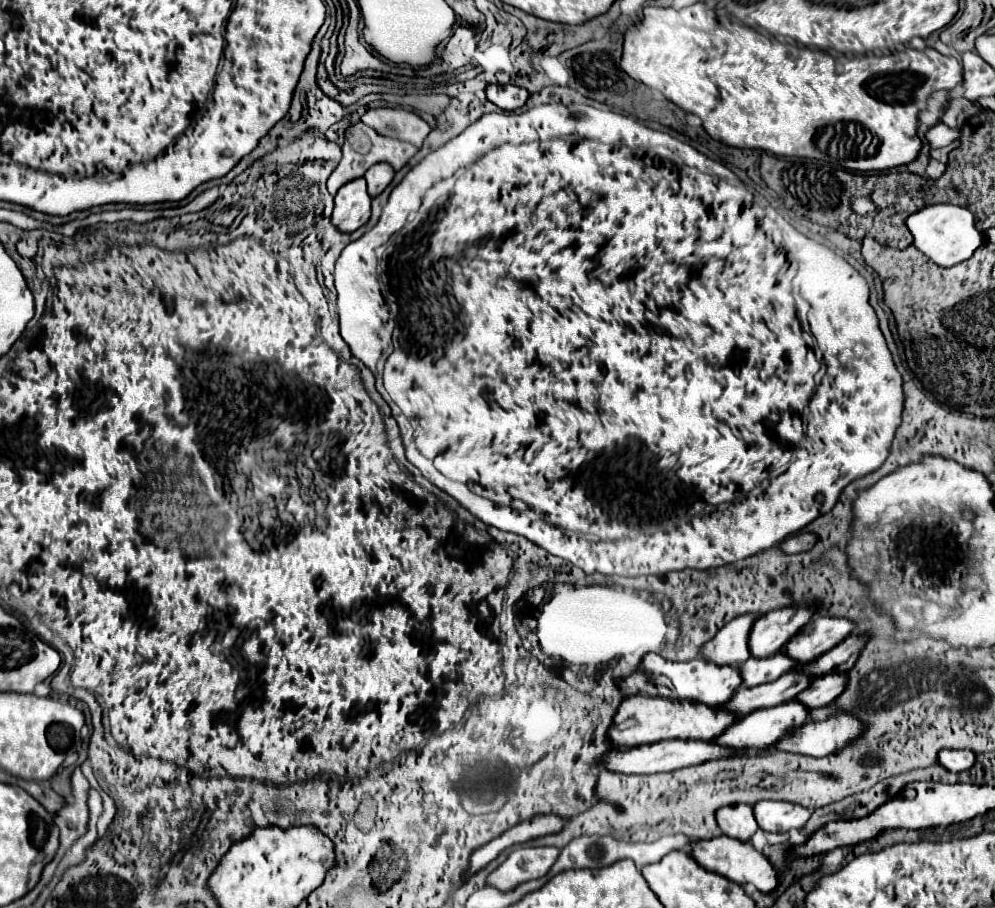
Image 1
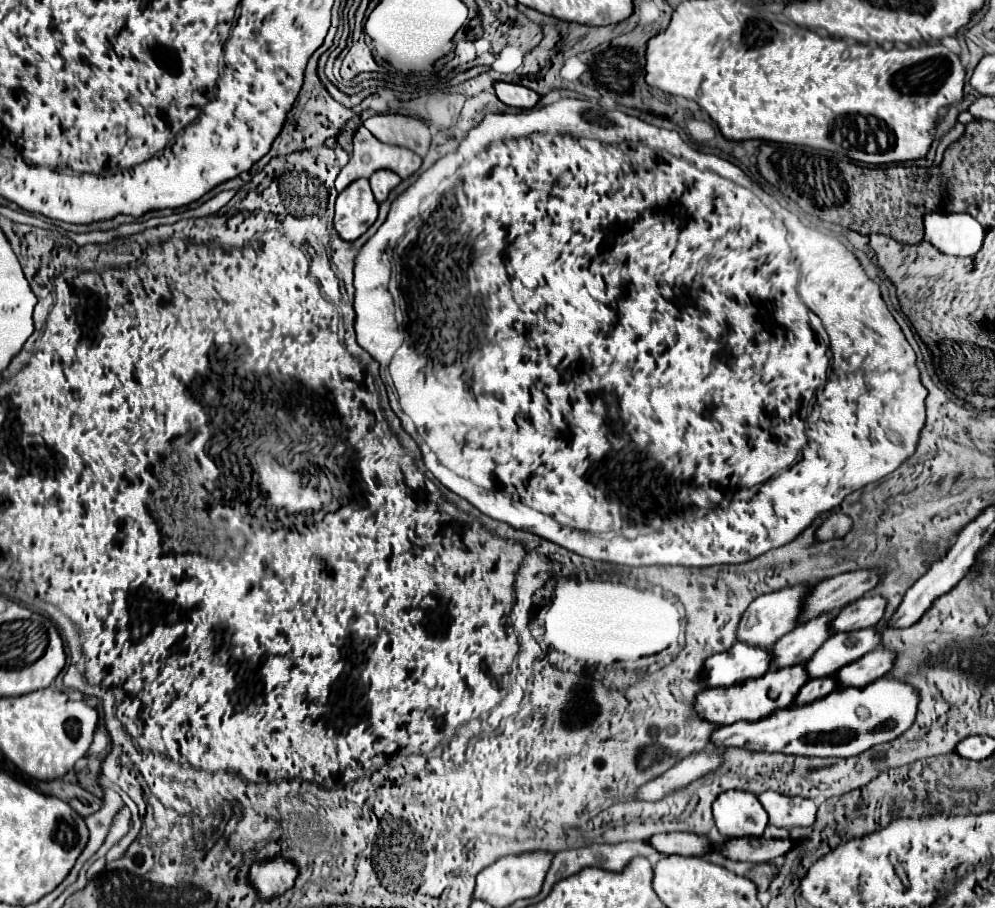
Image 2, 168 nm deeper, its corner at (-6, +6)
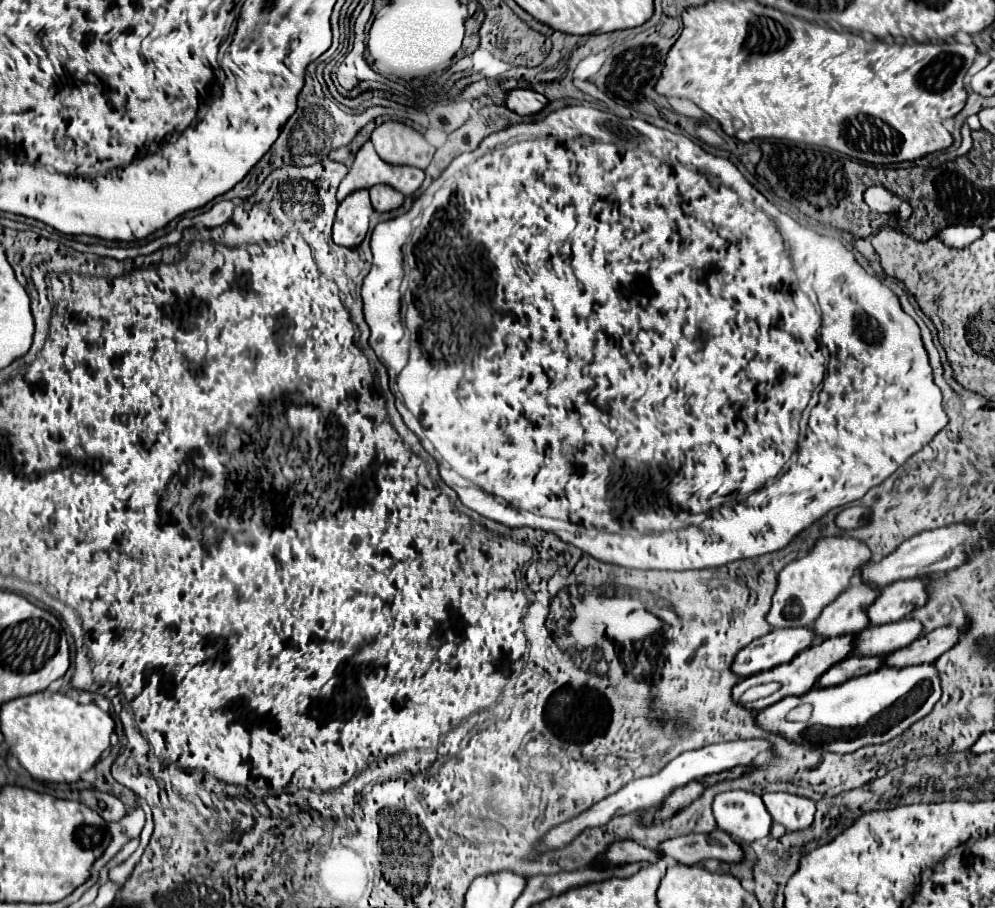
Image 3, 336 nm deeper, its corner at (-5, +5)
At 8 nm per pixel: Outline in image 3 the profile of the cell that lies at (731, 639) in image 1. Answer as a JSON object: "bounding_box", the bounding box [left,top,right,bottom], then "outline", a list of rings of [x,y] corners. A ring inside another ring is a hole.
{"bounding_box":[768,536,870,628],"outline":[[[828,536],[816,540],[810,552],[796,562],[790,562],[778,576],[778,588],[772,596],[772,608],[768,612],[768,622],[774,628],[794,628],[812,626],[824,606],[836,600],[850,584],[852,578],[860,574],[862,566],[870,560],[870,548],[850,536]]]}

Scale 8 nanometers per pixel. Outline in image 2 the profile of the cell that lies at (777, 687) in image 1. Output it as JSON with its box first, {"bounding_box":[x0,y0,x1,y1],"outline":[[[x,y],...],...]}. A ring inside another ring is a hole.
{"bounding_box":[803,629,881,679],"outline":[[[859,629],[851,633],[835,633],[829,637],[817,653],[803,663],[809,679],[813,677],[829,677],[829,673],[837,673],[843,665],[857,661],[865,653],[877,649],[881,641],[881,633],[875,629]]]}

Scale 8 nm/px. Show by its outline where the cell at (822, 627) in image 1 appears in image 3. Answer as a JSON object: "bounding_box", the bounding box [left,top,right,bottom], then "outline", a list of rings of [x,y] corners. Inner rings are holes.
{"bounding_box":[868,576,930,626],"outline":[[[926,576],[888,584],[878,596],[878,600],[868,608],[870,624],[880,626],[888,622],[898,622],[906,618],[912,610],[922,608],[930,596],[928,586],[930,584]]]}

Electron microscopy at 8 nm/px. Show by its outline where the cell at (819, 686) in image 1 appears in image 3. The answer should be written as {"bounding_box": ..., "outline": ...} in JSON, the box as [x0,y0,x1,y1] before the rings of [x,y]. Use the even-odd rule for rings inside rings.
{"bounding_box":[884,626,962,666],"outline":[[[942,626],[936,628],[916,642],[912,642],[906,648],[900,648],[898,652],[892,652],[886,660],[884,666],[912,666],[912,664],[924,664],[924,662],[934,662],[940,654],[950,650],[950,646],[960,640],[962,630],[956,626]]]}

